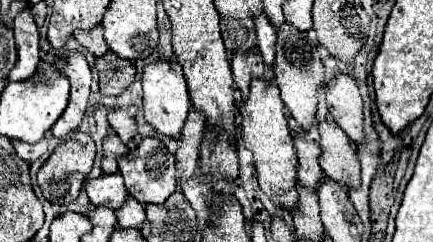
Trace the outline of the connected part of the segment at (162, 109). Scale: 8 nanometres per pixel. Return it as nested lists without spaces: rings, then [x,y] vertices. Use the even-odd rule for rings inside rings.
[[[157,60],[143,68],[143,110],[145,120],[163,136],[179,138],[189,112],[189,90],[181,66],[175,60]]]

